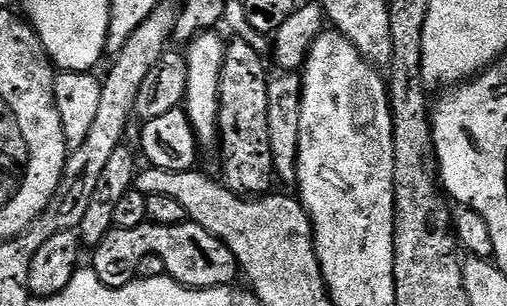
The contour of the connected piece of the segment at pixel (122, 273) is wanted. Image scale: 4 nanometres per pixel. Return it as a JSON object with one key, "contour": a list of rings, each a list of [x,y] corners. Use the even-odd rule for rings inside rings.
{"contour":[[[147,221],[138,228],[126,228],[125,230],[113,228],[91,251],[92,262],[90,262],[90,269],[96,273],[98,280],[102,280],[102,284],[106,284],[110,288],[118,288],[119,286],[125,286],[126,283],[133,281],[137,277],[136,269],[138,264],[151,253],[157,253],[162,256],[165,261],[167,277],[174,278],[176,281],[181,282],[183,286],[189,288],[205,290],[211,286],[231,287],[236,274],[238,278],[238,267],[234,252],[230,252],[230,248],[226,244],[222,244],[222,240],[218,240],[218,236],[206,232],[206,228],[196,226],[190,221],[183,222],[177,226],[157,226],[156,223]]]}

